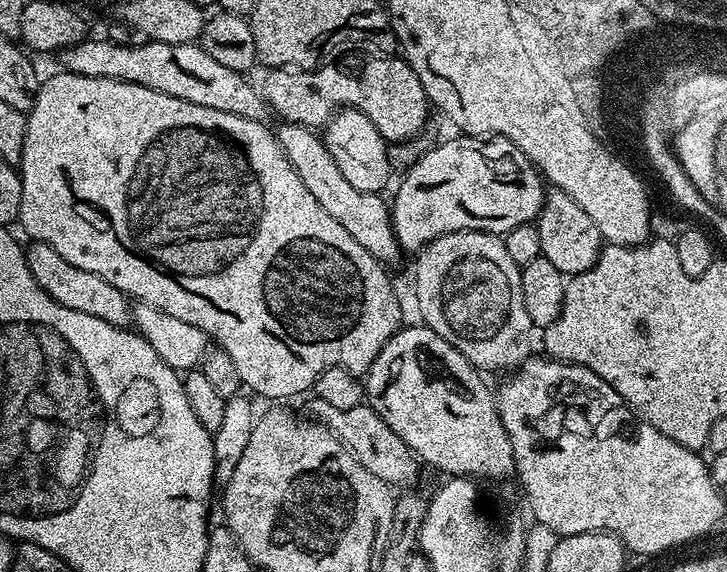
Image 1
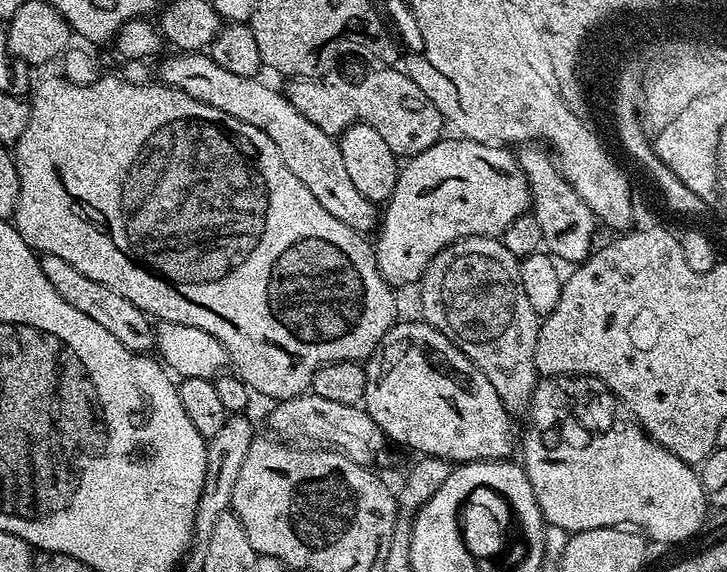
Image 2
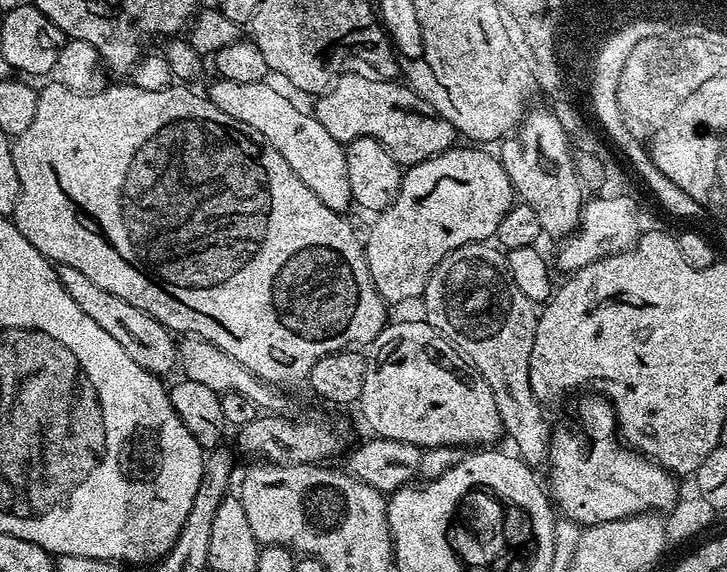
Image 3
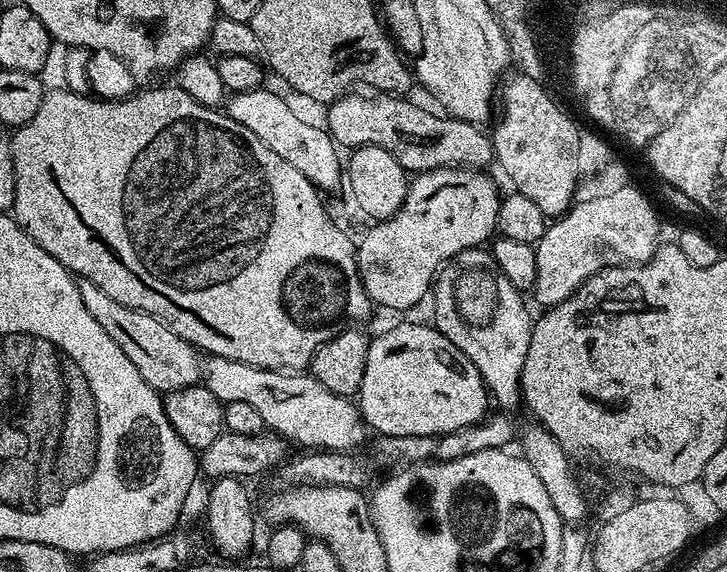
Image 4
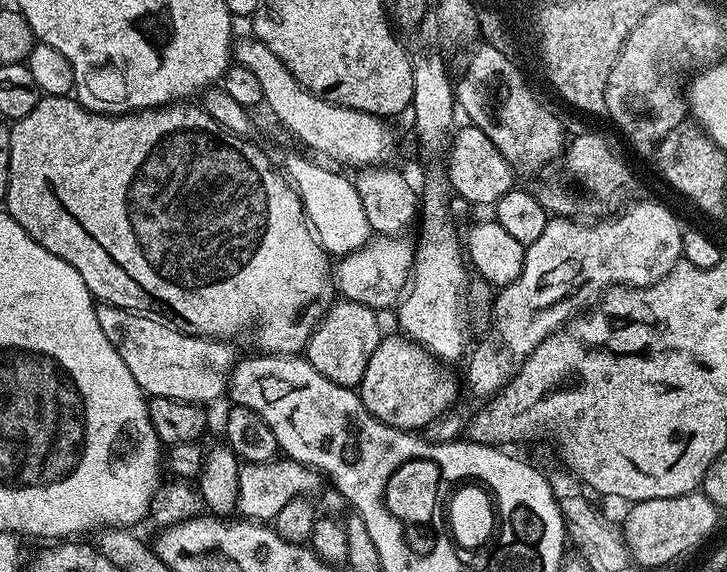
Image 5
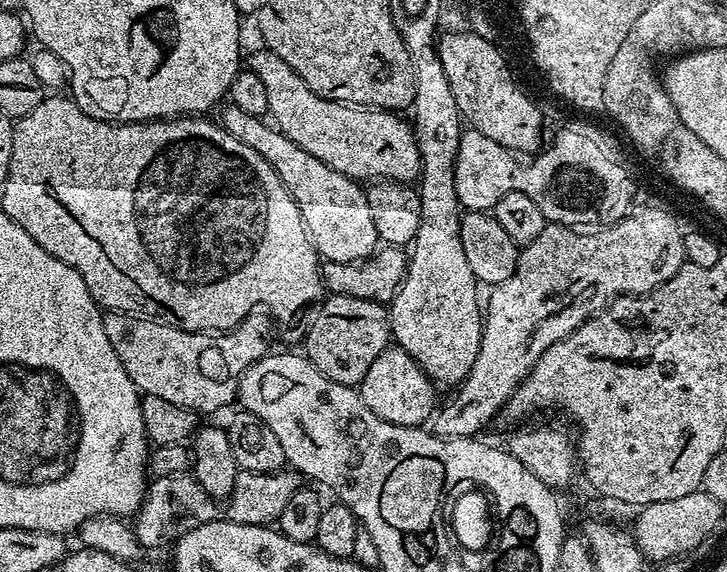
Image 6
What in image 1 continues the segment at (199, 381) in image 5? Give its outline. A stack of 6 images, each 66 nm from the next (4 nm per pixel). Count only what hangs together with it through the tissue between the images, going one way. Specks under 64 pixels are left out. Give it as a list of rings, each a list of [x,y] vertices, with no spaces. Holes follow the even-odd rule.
[[[39,242],[29,243],[26,248],[30,274],[34,274],[34,282],[54,298],[62,306],[70,310],[78,310],[82,314],[94,314],[102,318],[102,322],[110,322],[110,326],[128,328],[132,324],[132,304],[118,286],[110,286],[106,278],[98,278],[98,274],[90,274],[90,270],[78,270],[74,262],[66,262],[54,246]]]

